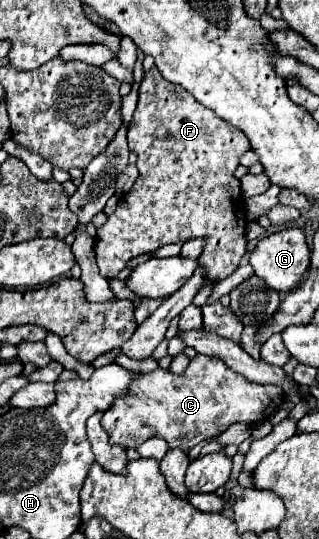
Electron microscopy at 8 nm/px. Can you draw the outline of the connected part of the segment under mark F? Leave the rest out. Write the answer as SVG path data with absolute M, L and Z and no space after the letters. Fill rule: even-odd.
M153 67L149 73L145 73L139 85L139 103L129 125L127 141L129 149L137 153L139 177L133 189L119 197L115 213L109 215L107 221L97 229L95 253L101 275L107 279L117 277L129 259L151 253L163 245L207 237L207 245L199 257L199 263L205 265L207 277L215 283L229 277L247 251L245 203L241 203L241 187L233 177L233 171L239 165L239 157L251 149L249 139L237 127L225 123L211 109L197 103L191 93L163 79L157 67Z

